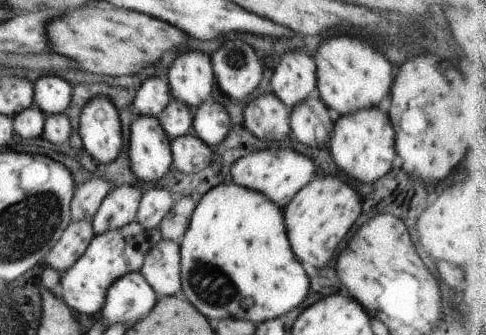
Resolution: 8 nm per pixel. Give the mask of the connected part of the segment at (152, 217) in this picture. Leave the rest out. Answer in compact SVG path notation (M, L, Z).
M153 187L146 191L141 198L136 220L146 229L157 228L161 220L174 204L174 197L169 189Z

